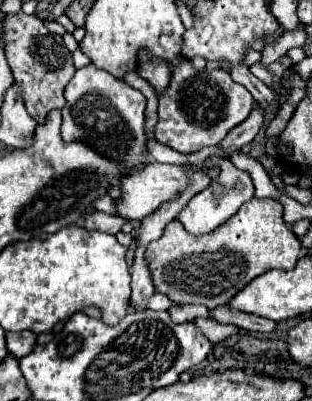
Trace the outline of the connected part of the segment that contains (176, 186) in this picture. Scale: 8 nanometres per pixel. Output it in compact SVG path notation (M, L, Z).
M149 162L149 164L145 164L145 170L141 168L141 170L135 170L127 176L123 176L121 178L121 198L115 202L117 216L121 216L125 220L141 220L141 218L149 216L155 208L159 208L161 202L179 194L189 184L191 174L193 172L187 166Z

